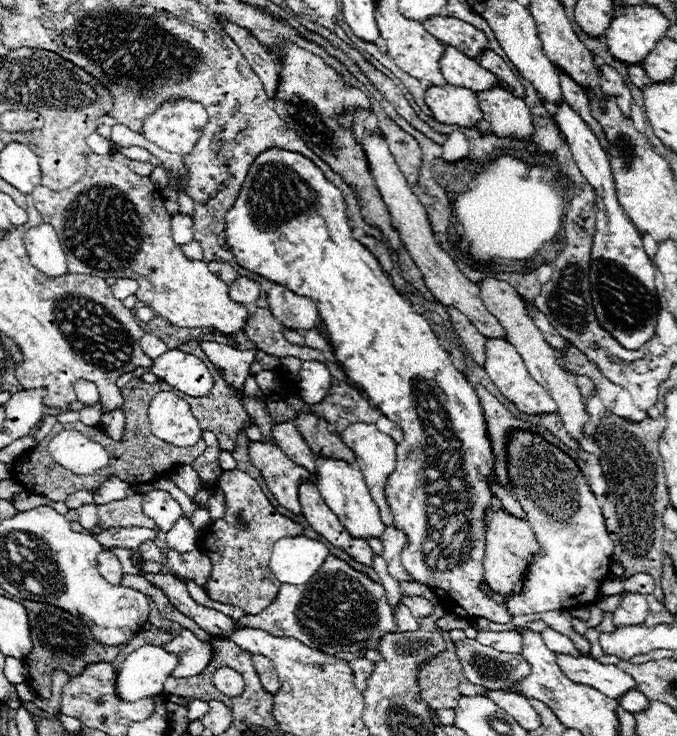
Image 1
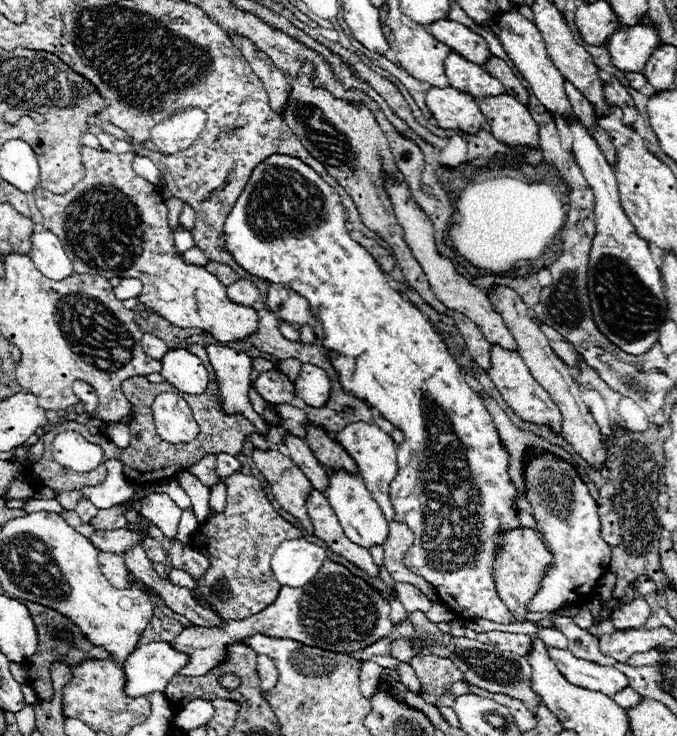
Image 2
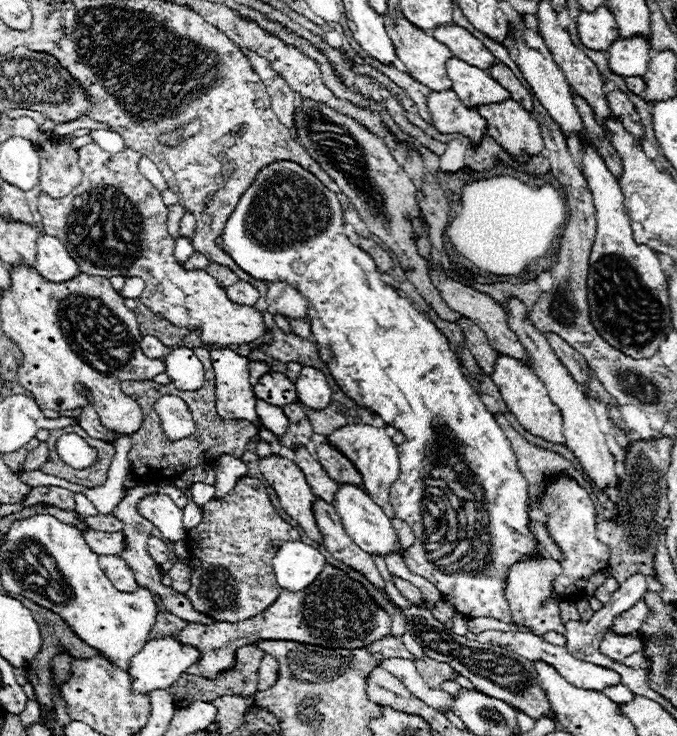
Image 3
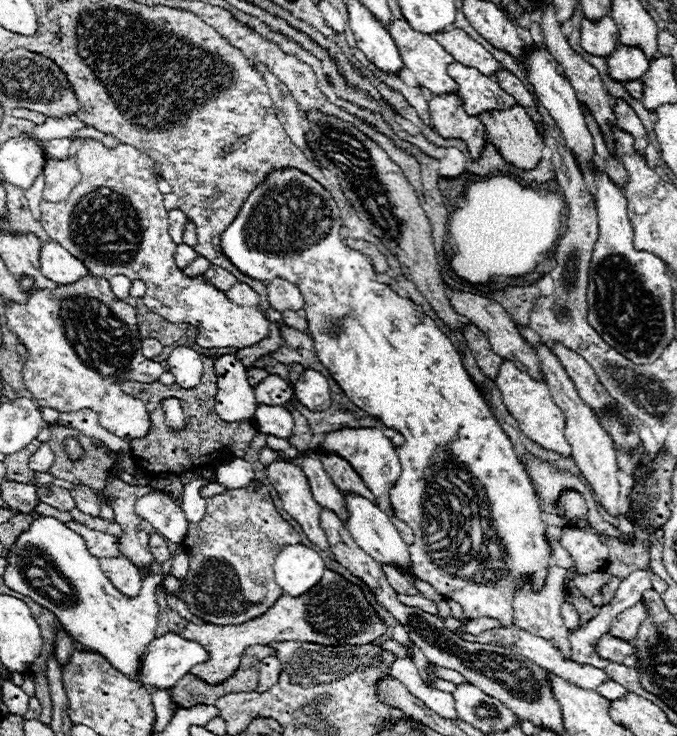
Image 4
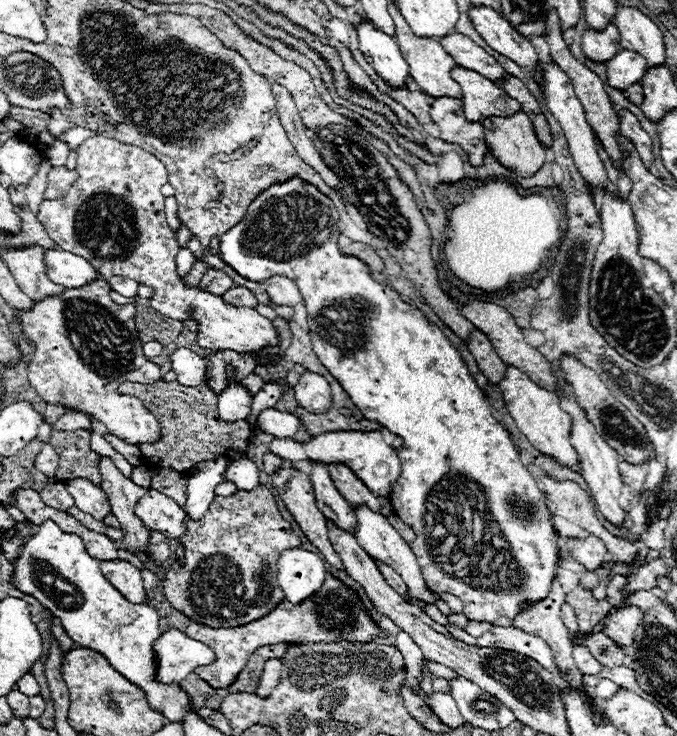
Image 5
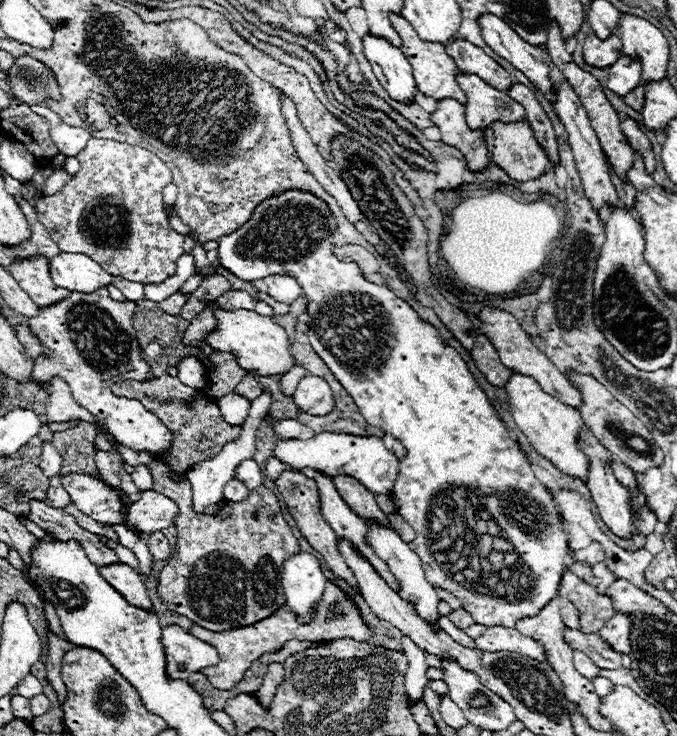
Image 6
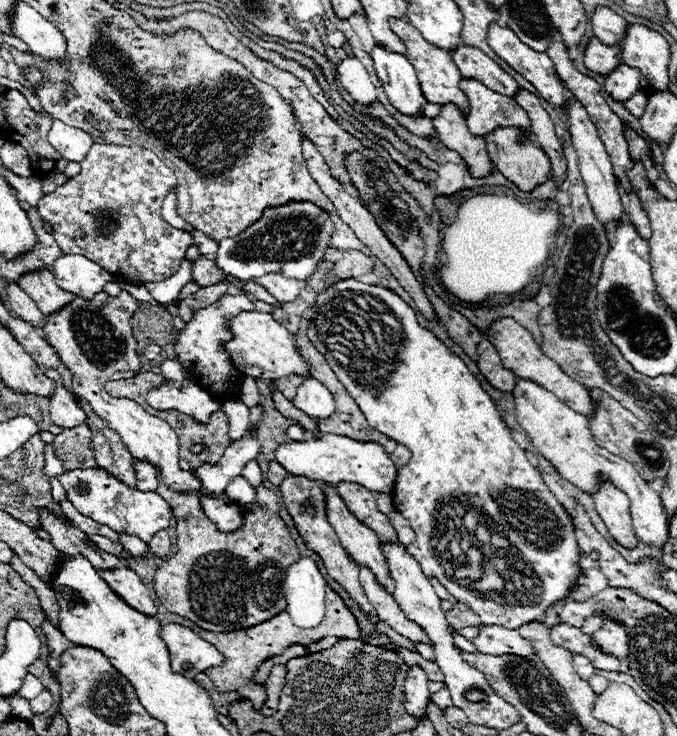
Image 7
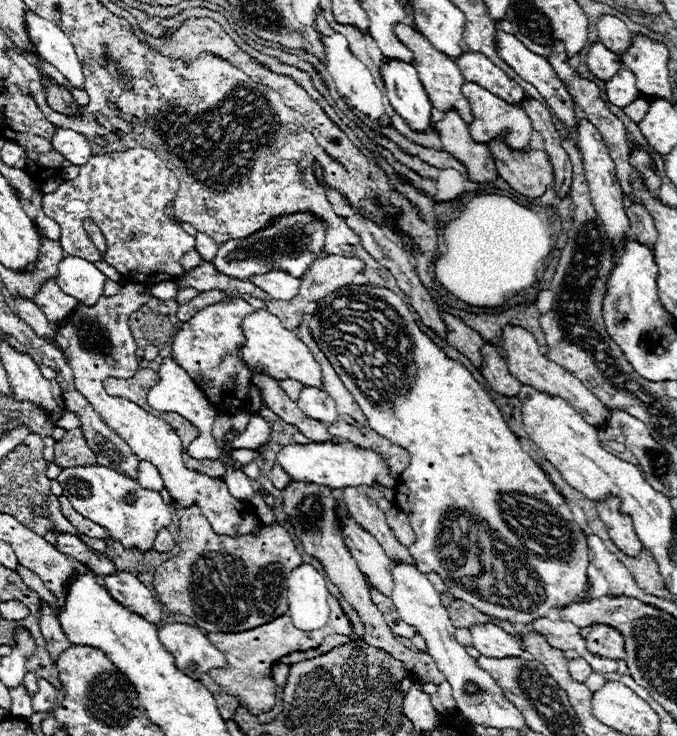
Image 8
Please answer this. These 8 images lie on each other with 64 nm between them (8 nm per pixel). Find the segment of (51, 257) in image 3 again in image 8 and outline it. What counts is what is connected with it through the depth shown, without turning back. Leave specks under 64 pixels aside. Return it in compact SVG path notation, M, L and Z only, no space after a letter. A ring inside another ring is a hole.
M66 256L58 264L56 284L78 302L96 304L98 296L102 296L106 276L88 260L78 256Z

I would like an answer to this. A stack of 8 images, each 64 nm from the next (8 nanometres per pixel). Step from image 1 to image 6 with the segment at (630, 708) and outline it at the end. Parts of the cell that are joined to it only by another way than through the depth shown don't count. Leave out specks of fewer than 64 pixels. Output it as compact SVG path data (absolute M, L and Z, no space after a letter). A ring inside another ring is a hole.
M594 678L592 680L592 684L594 684L594 688L596 688L596 694L602 698L602 696L608 696L612 690L614 690L614 684L608 680L608 678Z

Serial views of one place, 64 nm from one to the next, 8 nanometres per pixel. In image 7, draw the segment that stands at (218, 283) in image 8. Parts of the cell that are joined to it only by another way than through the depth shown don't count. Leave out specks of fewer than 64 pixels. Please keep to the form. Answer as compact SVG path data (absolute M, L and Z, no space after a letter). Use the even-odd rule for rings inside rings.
M198 256L198 260L194 262L194 276L192 280L198 280L200 286L210 286L216 282L224 280L224 272L220 272L220 268L216 266L216 262L208 260L206 256Z

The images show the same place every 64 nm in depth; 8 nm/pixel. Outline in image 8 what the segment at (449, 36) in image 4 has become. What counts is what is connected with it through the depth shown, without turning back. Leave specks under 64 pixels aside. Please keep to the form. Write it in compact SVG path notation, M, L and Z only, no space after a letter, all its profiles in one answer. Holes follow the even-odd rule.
M468 50L454 62L458 64L458 68L462 68L464 80L478 80L478 84L490 88L490 92L502 96L502 100L510 100L510 104L520 104L520 100L524 98L524 90L498 66L494 66L484 54Z

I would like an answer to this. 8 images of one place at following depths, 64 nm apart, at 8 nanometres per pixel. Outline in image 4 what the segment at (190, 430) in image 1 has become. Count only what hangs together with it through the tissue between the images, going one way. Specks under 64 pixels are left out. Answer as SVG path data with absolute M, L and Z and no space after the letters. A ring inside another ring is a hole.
M176 398L162 400L162 410L166 416L168 428L172 428L172 430L184 430L186 428L186 416L184 416L184 410L180 406L180 400L176 400Z

